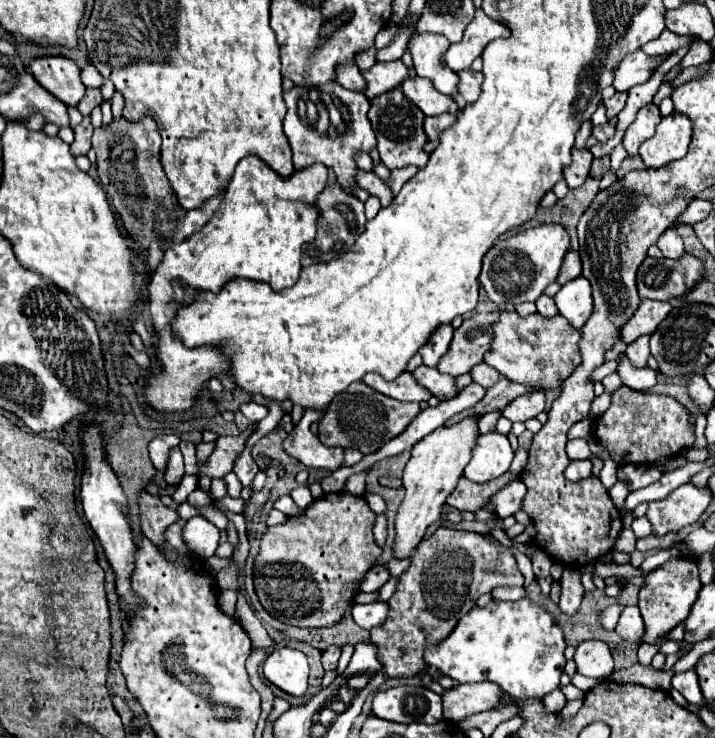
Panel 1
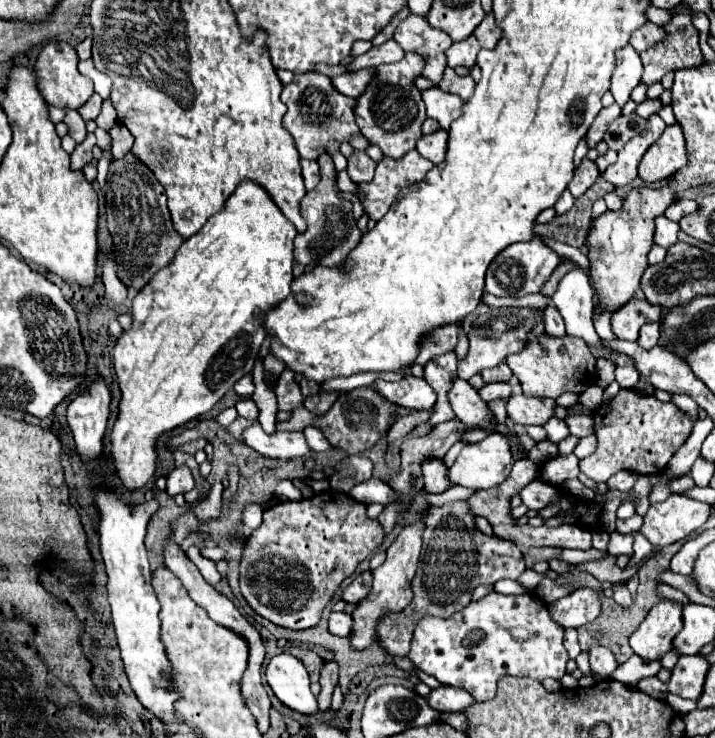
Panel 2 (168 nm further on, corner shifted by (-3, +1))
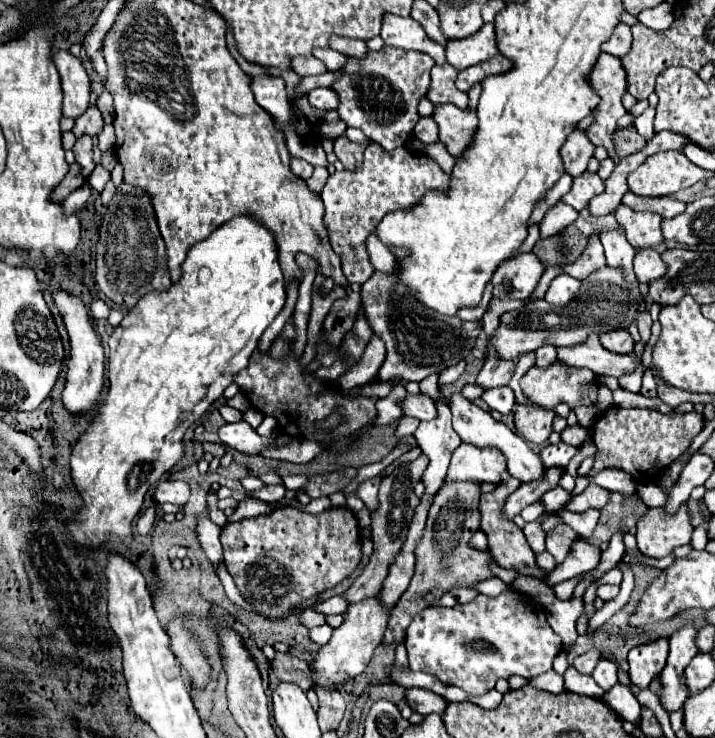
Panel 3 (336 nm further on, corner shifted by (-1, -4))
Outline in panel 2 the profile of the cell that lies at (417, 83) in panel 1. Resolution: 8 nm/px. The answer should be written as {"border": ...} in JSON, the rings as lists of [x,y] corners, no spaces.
{"border":[[[436,86],[424,90],[422,92],[422,100],[426,104],[428,118],[438,120],[444,130],[448,130],[450,124],[460,116],[462,100],[458,96],[454,96],[454,94],[448,94],[448,92],[438,90]]]}

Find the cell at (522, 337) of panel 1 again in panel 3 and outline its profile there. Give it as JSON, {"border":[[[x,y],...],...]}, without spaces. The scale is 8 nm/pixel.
{"border":[[[552,363],[550,367],[530,367],[530,371],[520,379],[520,385],[534,403],[546,409],[554,409],[560,403],[574,409],[578,405],[594,405],[598,399],[598,377],[588,369],[566,367],[562,363]]]}

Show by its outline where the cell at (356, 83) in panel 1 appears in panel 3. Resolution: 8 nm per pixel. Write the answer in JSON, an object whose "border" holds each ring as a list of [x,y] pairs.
{"border":[[[316,57],[312,59],[292,59],[292,71],[298,73],[300,77],[304,75],[320,75],[326,71],[326,65],[318,61]]]}

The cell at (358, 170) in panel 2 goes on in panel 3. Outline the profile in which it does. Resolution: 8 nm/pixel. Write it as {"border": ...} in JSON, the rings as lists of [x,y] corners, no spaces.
{"border":[[[342,135],[342,137],[334,139],[334,155],[344,163],[346,169],[354,169],[362,163],[362,155],[364,155],[366,145],[368,145],[368,141],[366,143],[354,143]]]}

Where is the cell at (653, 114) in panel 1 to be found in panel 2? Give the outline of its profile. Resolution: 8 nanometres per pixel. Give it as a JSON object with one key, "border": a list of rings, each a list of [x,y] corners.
{"border":[[[652,114],[646,122],[644,132],[634,136],[630,142],[626,142],[626,146],[618,152],[618,160],[606,168],[604,178],[616,188],[630,184],[638,176],[638,164],[644,152],[660,138],[660,134],[664,132],[664,126],[666,126],[664,120],[658,114]]]}

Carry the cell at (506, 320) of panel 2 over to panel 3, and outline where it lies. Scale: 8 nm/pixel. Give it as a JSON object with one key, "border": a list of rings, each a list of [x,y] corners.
{"border":[[[606,265],[606,267],[600,267],[594,273],[590,273],[586,279],[582,279],[576,299],[572,299],[572,303],[568,303],[564,307],[554,307],[554,305],[546,303],[544,299],[540,299],[540,301],[528,303],[526,307],[522,307],[518,311],[504,313],[502,319],[500,319],[500,327],[496,329],[494,337],[488,343],[496,349],[496,355],[500,359],[516,359],[516,357],[520,357],[526,351],[536,351],[544,343],[552,343],[554,347],[572,347],[576,343],[584,343],[584,339],[588,339],[590,333],[598,333],[600,335],[600,333],[606,333],[608,327],[614,327],[614,319],[622,319],[622,321],[628,319],[626,325],[620,325],[620,327],[630,327],[632,323],[636,323],[642,341],[648,341],[650,339],[652,319],[650,319],[648,311],[642,311],[642,313],[638,311],[640,301],[646,301],[646,295],[640,291],[640,285],[638,283],[628,283],[624,279],[624,271],[620,267],[608,267]]]}

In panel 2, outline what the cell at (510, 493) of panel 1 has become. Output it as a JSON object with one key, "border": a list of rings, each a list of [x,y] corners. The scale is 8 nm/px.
{"border":[[[532,480],[528,486],[524,486],[520,490],[520,498],[528,510],[546,508],[556,496],[558,496],[556,486],[550,486],[546,482],[538,482],[538,480]]]}

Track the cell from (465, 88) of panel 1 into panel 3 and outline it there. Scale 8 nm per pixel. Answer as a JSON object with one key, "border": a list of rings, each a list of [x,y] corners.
{"border":[[[450,63],[432,67],[432,83],[430,83],[430,91],[426,95],[432,101],[432,105],[452,103],[460,109],[468,107],[468,95],[458,91],[454,85],[456,75],[458,75],[458,71]]]}

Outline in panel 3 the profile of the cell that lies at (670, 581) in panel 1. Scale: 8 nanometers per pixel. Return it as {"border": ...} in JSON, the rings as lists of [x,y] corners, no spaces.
{"border":[[[658,639],[640,647],[634,647],[628,655],[630,681],[638,689],[648,689],[654,677],[660,675],[668,657],[668,639]]]}

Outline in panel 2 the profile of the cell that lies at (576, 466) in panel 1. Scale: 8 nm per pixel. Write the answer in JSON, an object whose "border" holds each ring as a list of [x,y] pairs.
{"border":[[[574,454],[568,456],[556,456],[550,462],[544,464],[544,468],[538,474],[544,482],[550,484],[564,484],[570,478],[578,478],[580,476],[580,468],[578,468],[578,458]]]}

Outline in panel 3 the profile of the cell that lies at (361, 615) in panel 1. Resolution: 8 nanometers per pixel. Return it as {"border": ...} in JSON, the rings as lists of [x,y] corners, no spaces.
{"border":[[[320,625],[320,627],[312,627],[312,629],[308,629],[308,637],[310,637],[310,641],[314,641],[314,643],[318,643],[318,645],[324,645],[324,643],[328,643],[328,639],[332,637],[332,627],[328,627],[328,625]]]}

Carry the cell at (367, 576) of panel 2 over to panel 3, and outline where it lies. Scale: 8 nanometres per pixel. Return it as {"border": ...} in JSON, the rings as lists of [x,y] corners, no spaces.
{"border":[[[340,595],[330,597],[330,599],[324,599],[322,603],[314,605],[314,611],[316,611],[316,613],[322,613],[322,615],[336,615],[336,613],[344,613],[346,609],[348,609],[348,605],[346,605],[346,601],[344,601]]]}

